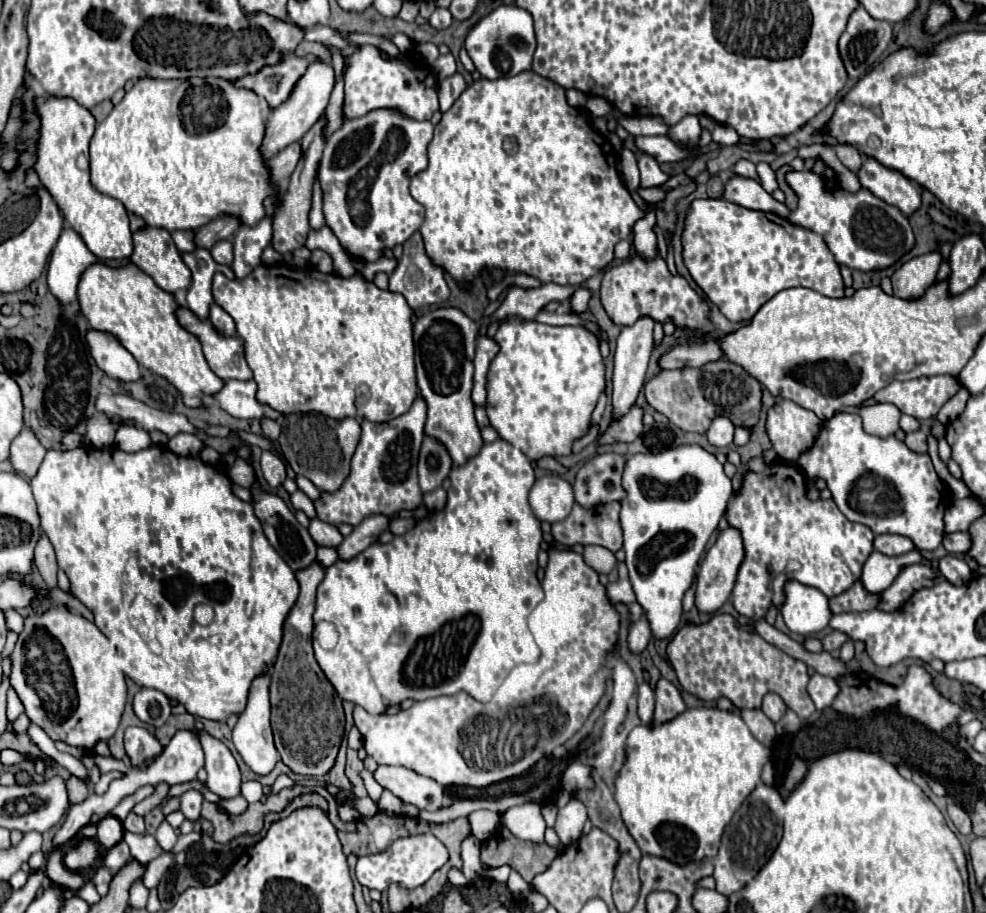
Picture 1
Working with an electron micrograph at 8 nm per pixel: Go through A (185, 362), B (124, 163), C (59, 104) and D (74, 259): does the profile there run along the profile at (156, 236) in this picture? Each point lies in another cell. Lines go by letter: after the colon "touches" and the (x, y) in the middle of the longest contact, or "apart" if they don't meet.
A: touches (152, 278)
B: touches (161, 227)
C: touches (133, 246)
D: apart

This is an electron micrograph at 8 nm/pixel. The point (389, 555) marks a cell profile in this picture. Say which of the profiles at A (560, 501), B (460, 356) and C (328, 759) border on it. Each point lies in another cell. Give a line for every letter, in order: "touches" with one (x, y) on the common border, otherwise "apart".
A: touches (529, 504)
B: touches (470, 457)
C: touches (324, 672)

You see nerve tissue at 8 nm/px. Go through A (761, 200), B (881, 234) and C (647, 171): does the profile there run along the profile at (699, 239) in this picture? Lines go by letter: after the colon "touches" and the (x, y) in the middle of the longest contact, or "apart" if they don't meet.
A: touches (753, 208)
B: touches (819, 235)
C: apart

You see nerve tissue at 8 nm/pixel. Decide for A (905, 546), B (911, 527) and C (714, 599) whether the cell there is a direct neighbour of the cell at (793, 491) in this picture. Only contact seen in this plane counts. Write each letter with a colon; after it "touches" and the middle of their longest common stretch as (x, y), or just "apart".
A: touches (872, 542)
B: touches (851, 520)
C: touches (743, 558)

